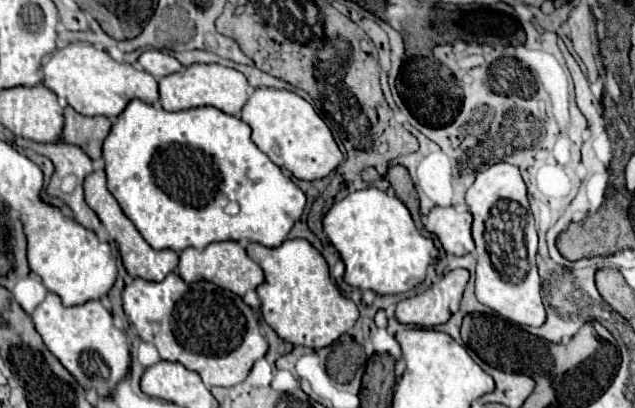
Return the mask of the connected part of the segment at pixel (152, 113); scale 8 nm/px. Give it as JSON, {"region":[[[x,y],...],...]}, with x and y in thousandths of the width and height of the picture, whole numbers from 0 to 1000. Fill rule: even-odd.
{"region":[[[209,243],[175,311],[162,350],[162,390],[175,478],[241,610],[323,610],[335,591],[398,591],[417,605],[439,605],[480,512],[480,473],[408,370],[395,346],[395,311],[339,262],[266,277]],[[364,493],[376,502],[370,527],[354,517]]]}

